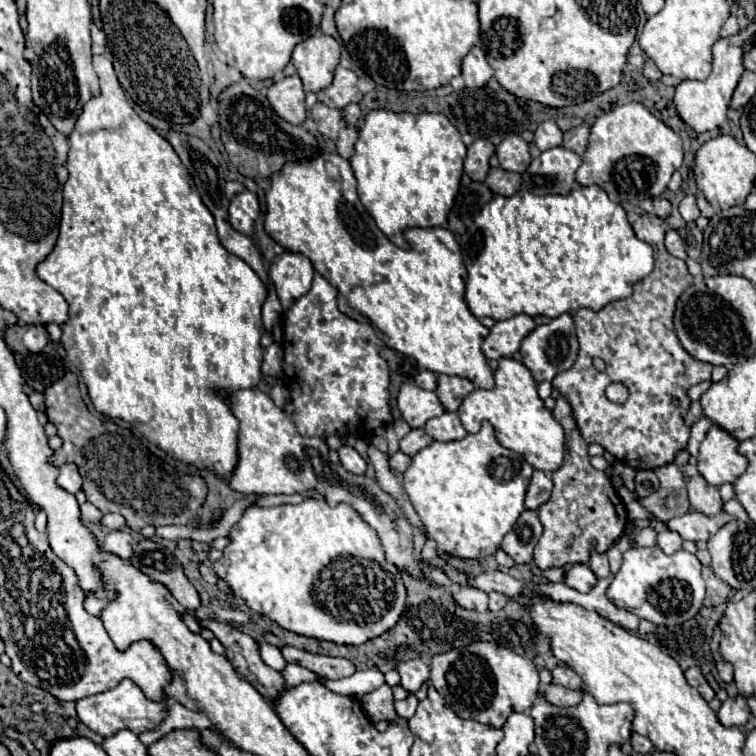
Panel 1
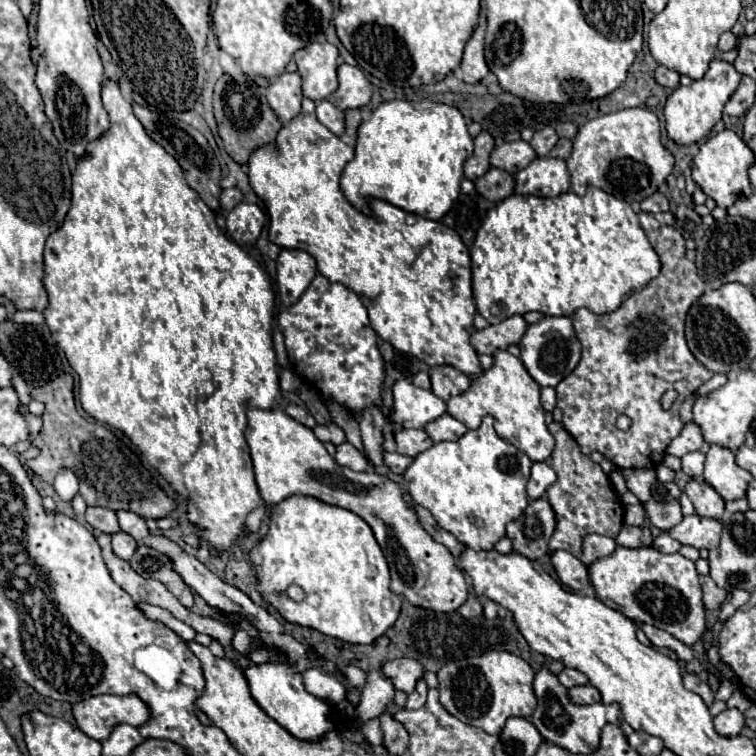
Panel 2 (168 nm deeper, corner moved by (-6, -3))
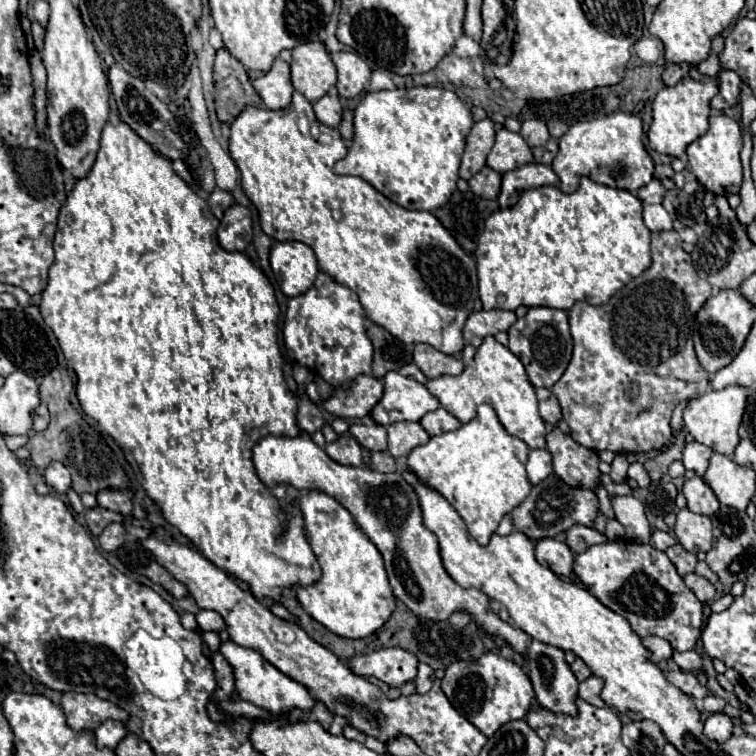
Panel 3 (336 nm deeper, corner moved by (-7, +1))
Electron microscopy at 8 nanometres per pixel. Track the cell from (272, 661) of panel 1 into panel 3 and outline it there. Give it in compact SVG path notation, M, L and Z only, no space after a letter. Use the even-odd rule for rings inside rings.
M200 611L198 615L196 615L196 621L198 621L198 625L200 625L200 629L204 629L204 631L220 631L220 629L224 629L224 621L222 621L222 617L216 613L216 611Z

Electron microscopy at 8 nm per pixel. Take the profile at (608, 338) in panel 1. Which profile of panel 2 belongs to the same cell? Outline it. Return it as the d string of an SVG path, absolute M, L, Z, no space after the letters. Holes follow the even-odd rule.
M663 225L659 229L653 229L647 233L649 243L661 257L661 273L655 277L643 291L633 293L617 311L607 315L595 315L589 309L579 309L573 315L573 327L577 333L577 339L581 341L583 355L577 365L577 369L567 375L555 389L557 389L557 407L563 411L563 425L573 435L573 439L579 443L581 451L585 455L591 455L593 451L599 451L603 457L607 457L611 463L615 463L621 469L655 469L663 463L665 451L669 443L679 435L683 429L681 417L679 417L679 405L687 395L697 391L707 379L713 377L713 373L699 363L693 353L689 351L685 343L683 323L689 307L693 301L703 293L705 283L697 275L697 267L693 261L685 255L685 239L683 235L669 225ZM667 389L675 389L679 393L677 401L671 409L661 407L661 397ZM619 413L625 413L631 419L631 427L627 431L619 431L615 427L615 419Z

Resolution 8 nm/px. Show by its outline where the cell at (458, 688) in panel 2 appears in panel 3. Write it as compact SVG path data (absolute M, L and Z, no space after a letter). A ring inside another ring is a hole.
M486 653L472 663L452 663L444 673L442 691L446 693L452 707L486 737L492 737L504 723L512 719L522 719L528 713L534 699L532 683L522 671L522 667L494 653Z

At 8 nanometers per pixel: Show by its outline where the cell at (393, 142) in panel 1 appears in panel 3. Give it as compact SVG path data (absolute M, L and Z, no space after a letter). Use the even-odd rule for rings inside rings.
M444 87L384 89L362 97L354 109L354 139L348 155L334 165L338 175L356 175L384 197L408 209L442 207L458 181L466 137L474 121L470 109Z

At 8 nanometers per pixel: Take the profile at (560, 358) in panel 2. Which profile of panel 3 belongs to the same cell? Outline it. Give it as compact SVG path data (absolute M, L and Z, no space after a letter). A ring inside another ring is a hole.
M530 307L528 313L508 329L508 349L524 363L528 381L534 387L550 389L562 377L572 357L572 337L566 311L552 307Z

